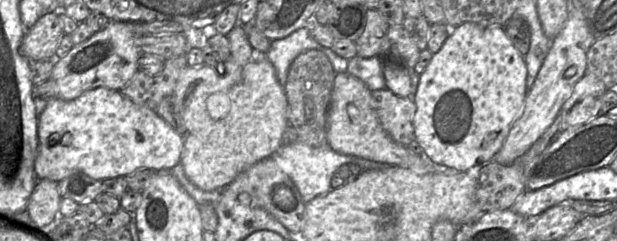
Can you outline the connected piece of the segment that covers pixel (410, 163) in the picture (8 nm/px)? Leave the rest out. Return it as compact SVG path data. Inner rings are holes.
M348 72L336 74L327 113L327 142L332 150L377 164L399 166L420 175L441 173L450 168L432 162L425 154L414 154L393 141L379 122L377 113L372 107L371 94L372 92L357 77Z

